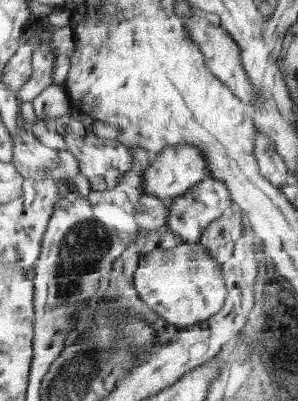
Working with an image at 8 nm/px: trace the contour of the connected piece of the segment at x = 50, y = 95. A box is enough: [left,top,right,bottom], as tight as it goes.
[32,85,73,119]

